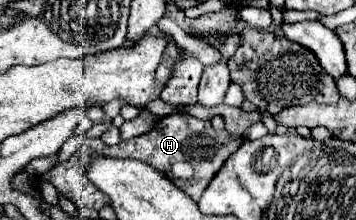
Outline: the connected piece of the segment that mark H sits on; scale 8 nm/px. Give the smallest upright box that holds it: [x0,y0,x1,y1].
[83,114,245,202]

